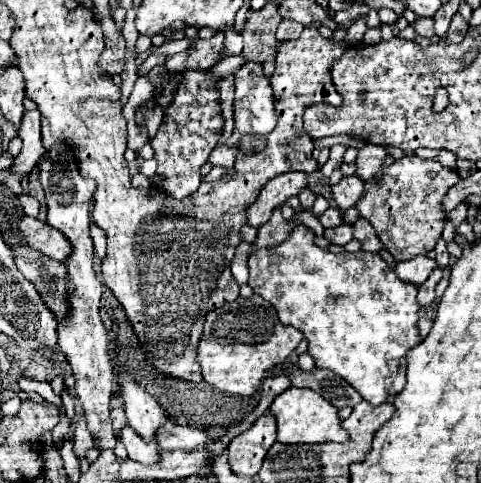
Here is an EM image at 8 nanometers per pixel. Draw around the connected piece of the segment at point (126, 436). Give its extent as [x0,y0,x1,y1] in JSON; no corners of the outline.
[120,426,160,464]

